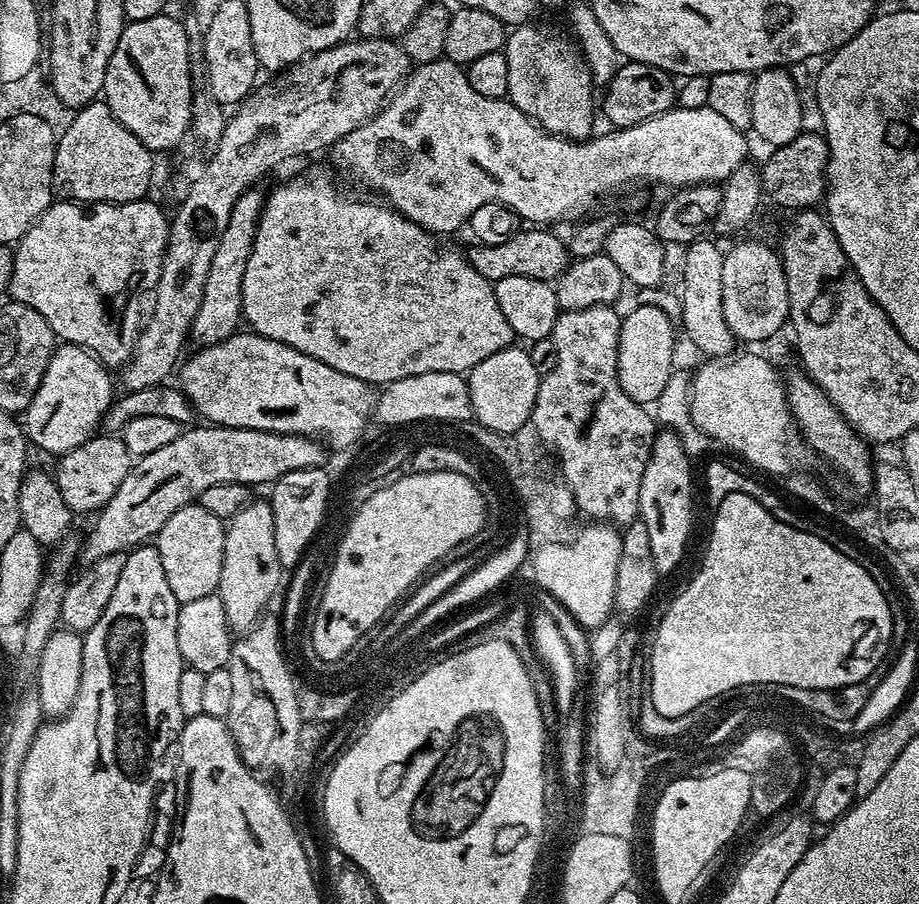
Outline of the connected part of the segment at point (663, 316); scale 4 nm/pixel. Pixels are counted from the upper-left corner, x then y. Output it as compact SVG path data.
M637 303L620 322L620 341L618 342L618 366L616 378L620 388L634 402L645 406L655 405L666 382L670 380L676 360L676 334L672 330L674 320L658 306Z

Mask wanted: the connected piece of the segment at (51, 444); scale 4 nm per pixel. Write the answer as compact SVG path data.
M61 343L53 352L46 366L46 374L30 402L30 406L22 414L22 427L31 443L36 444L44 452L49 452L52 458L66 455L70 450L82 446L90 437L97 435L104 415L114 401L112 380L109 369L101 364L91 352L73 344Z

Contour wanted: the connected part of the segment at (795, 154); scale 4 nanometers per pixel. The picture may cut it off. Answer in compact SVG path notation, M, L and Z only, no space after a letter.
M801 131L794 142L769 151L768 161L760 168L763 195L791 210L812 210L824 199L828 179L828 143L819 131Z

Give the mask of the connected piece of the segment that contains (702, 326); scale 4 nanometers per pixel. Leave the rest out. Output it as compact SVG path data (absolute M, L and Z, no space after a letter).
M697 238L687 245L682 252L682 265L680 276L684 279L684 289L679 289L678 295L681 302L681 314L678 317L679 323L684 323L684 332L688 335L688 340L703 355L708 358L727 358L737 351L738 341L736 335L726 326L726 318L722 314L722 262L724 252L715 244L717 241Z

